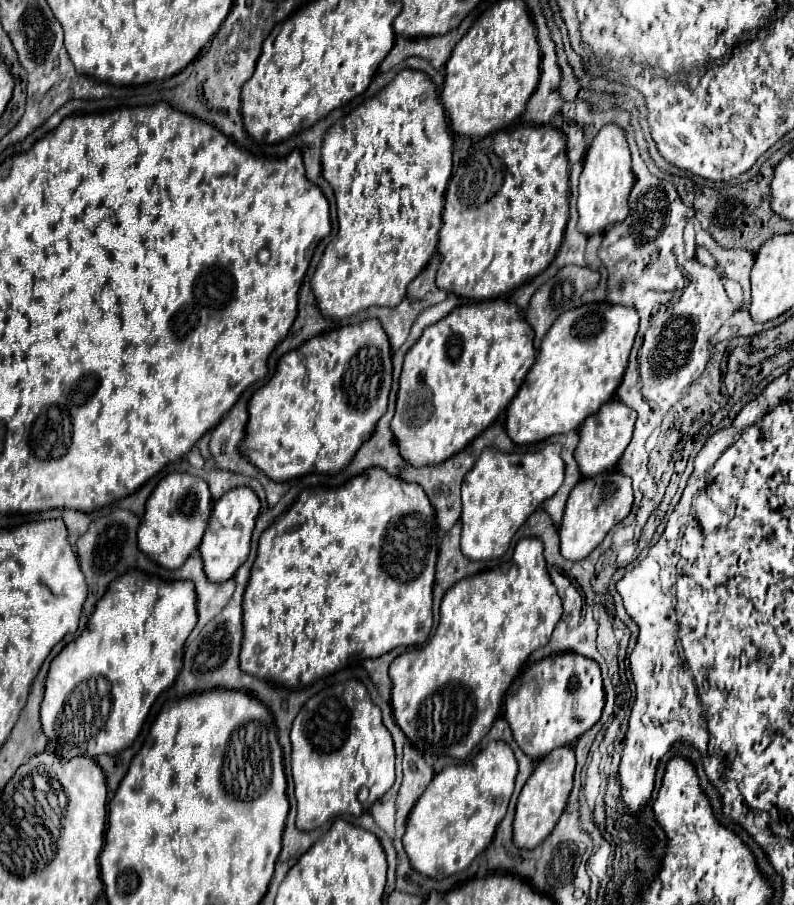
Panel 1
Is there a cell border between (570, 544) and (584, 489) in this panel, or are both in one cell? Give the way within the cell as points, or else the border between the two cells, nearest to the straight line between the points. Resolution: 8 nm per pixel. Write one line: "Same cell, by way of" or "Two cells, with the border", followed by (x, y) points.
Same cell, by way of (571, 525)

